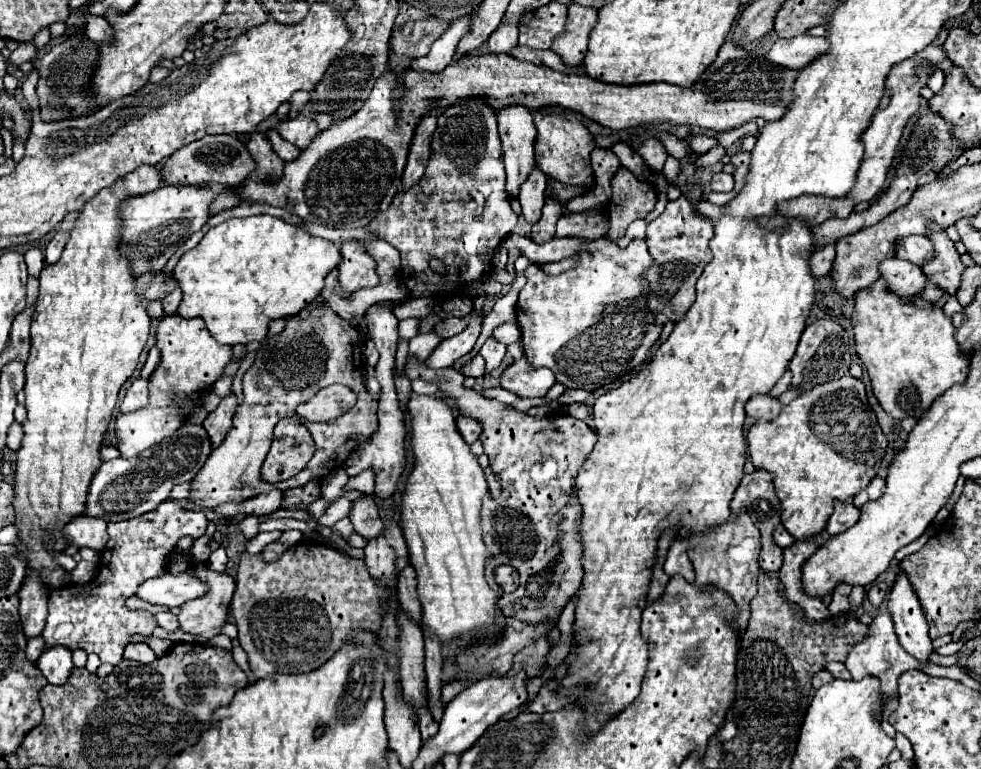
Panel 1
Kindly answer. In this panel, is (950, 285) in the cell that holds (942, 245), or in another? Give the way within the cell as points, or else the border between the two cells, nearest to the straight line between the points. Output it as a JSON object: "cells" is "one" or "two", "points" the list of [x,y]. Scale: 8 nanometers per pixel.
{"cells":"one","points":[[953,278]]}

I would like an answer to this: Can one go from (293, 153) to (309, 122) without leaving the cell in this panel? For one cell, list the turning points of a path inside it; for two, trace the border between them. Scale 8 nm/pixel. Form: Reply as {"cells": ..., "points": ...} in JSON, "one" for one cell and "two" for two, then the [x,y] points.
{"cells":"two","points":[[272,130],[275,130],[277,131],[277,133],[280,133],[283,139],[290,141],[293,145],[295,145],[295,147],[298,147],[302,150]]}

